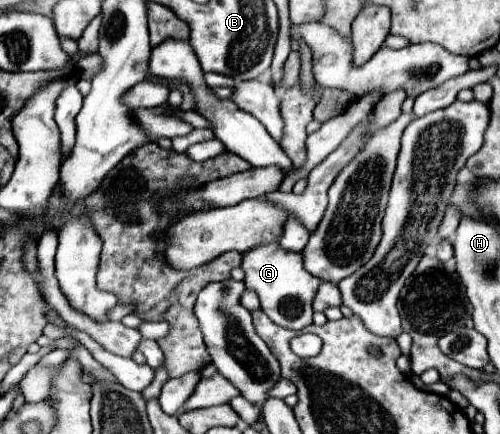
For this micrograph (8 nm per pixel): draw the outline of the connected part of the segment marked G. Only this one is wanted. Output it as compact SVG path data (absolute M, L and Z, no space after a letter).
M264 244L244 254L242 270L246 272L246 288L254 290L260 298L262 310L278 326L300 330L300 326L312 324L312 300L320 286L320 280L304 268L302 254L288 252L280 244Z

